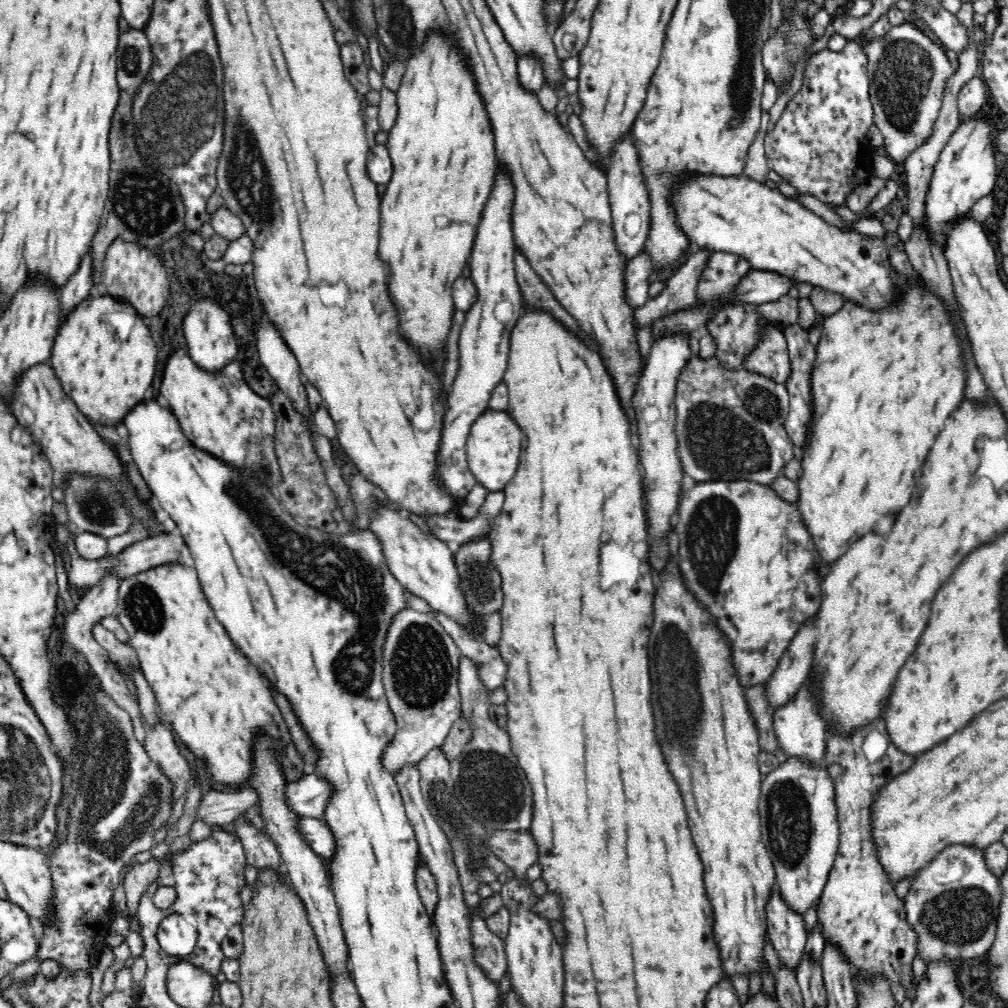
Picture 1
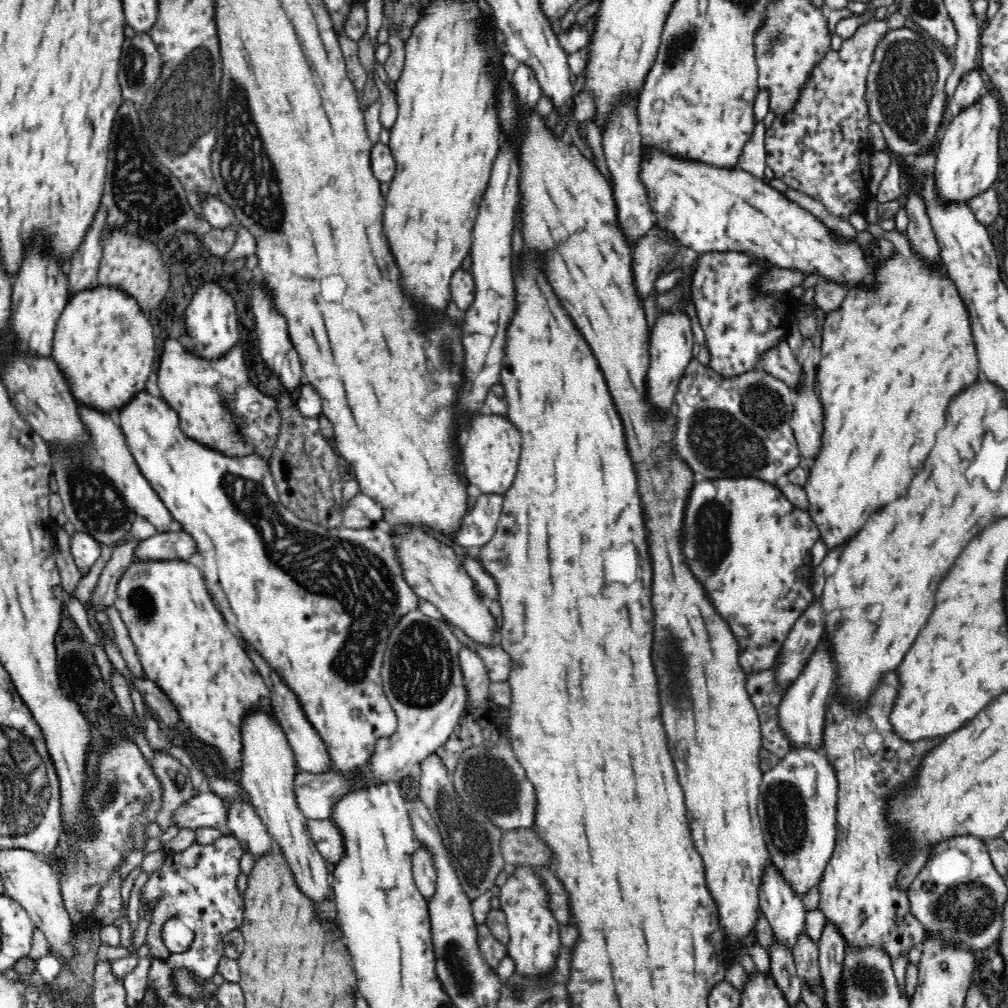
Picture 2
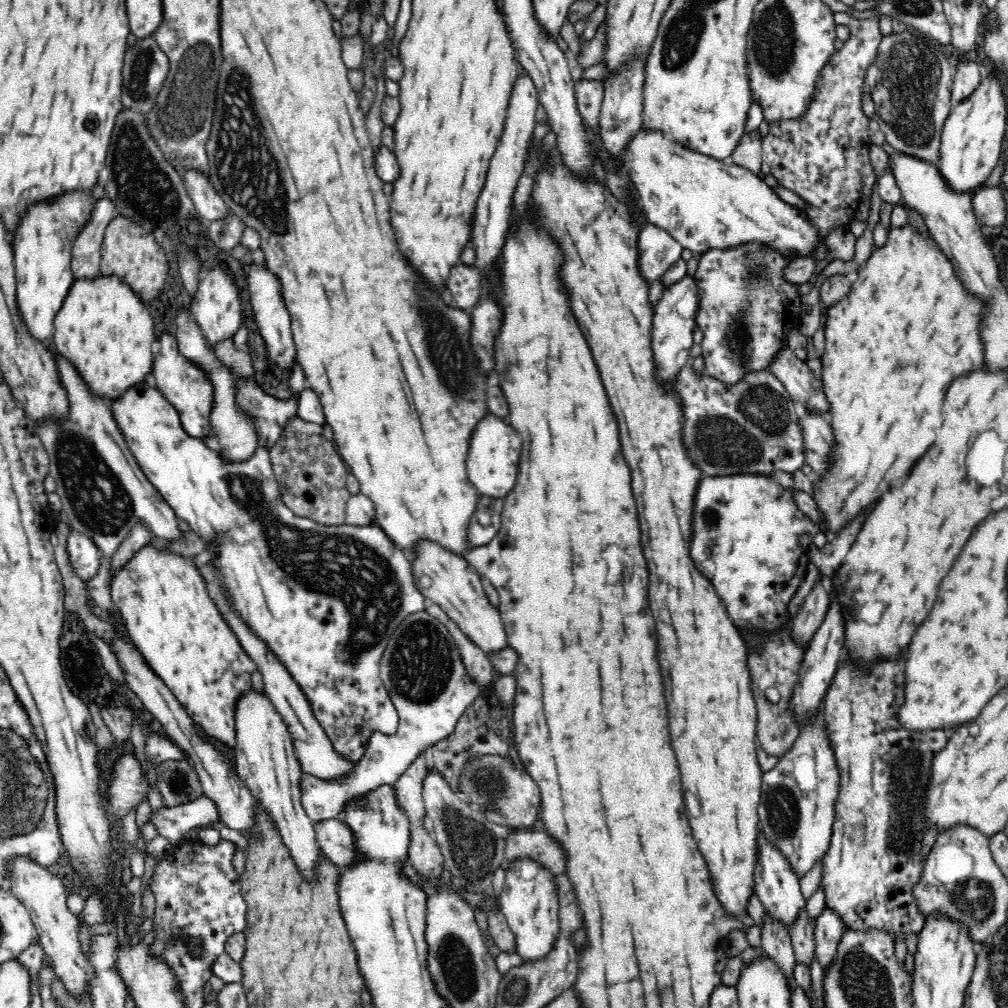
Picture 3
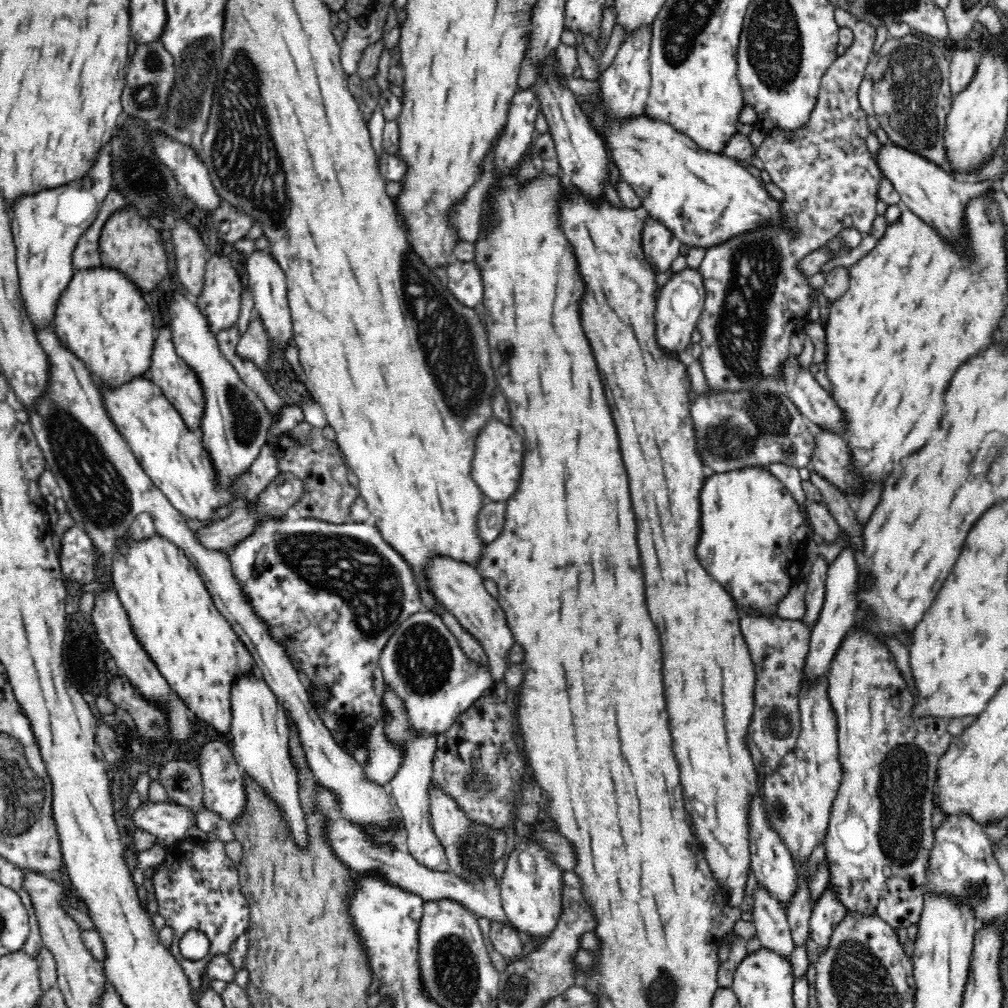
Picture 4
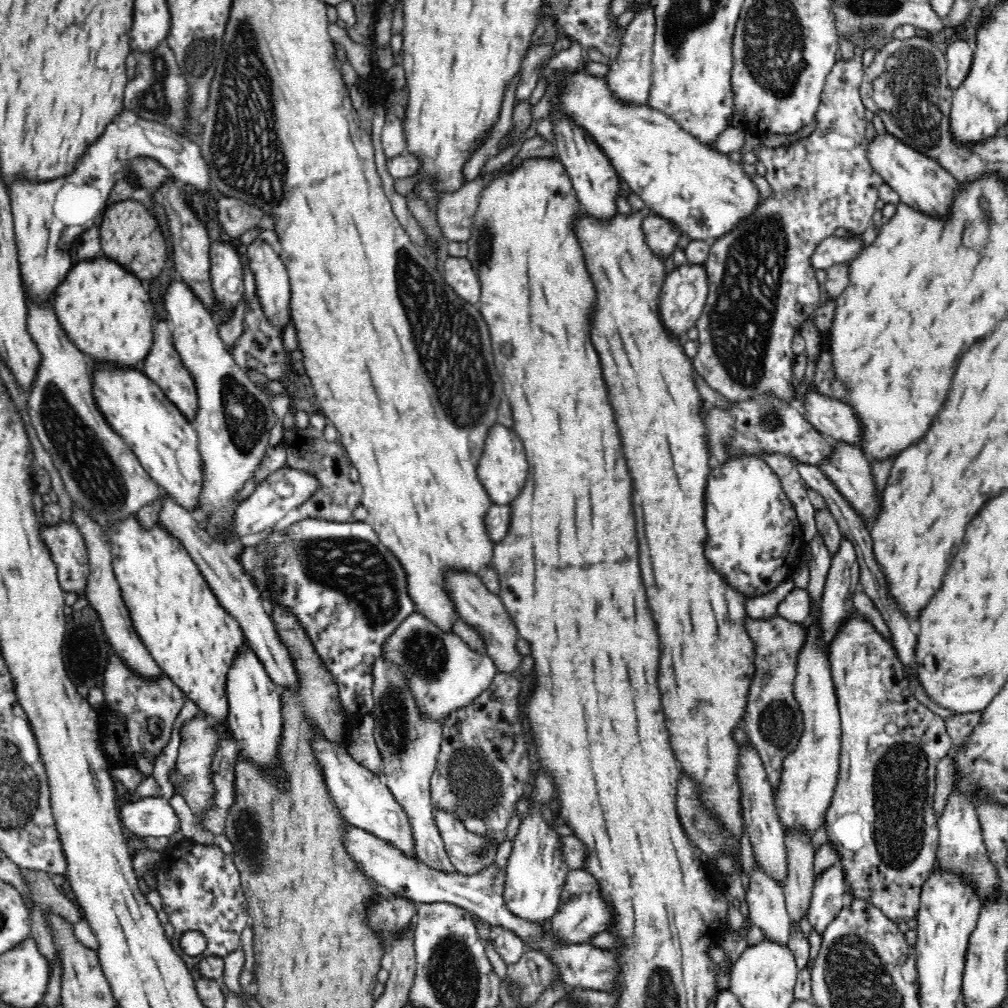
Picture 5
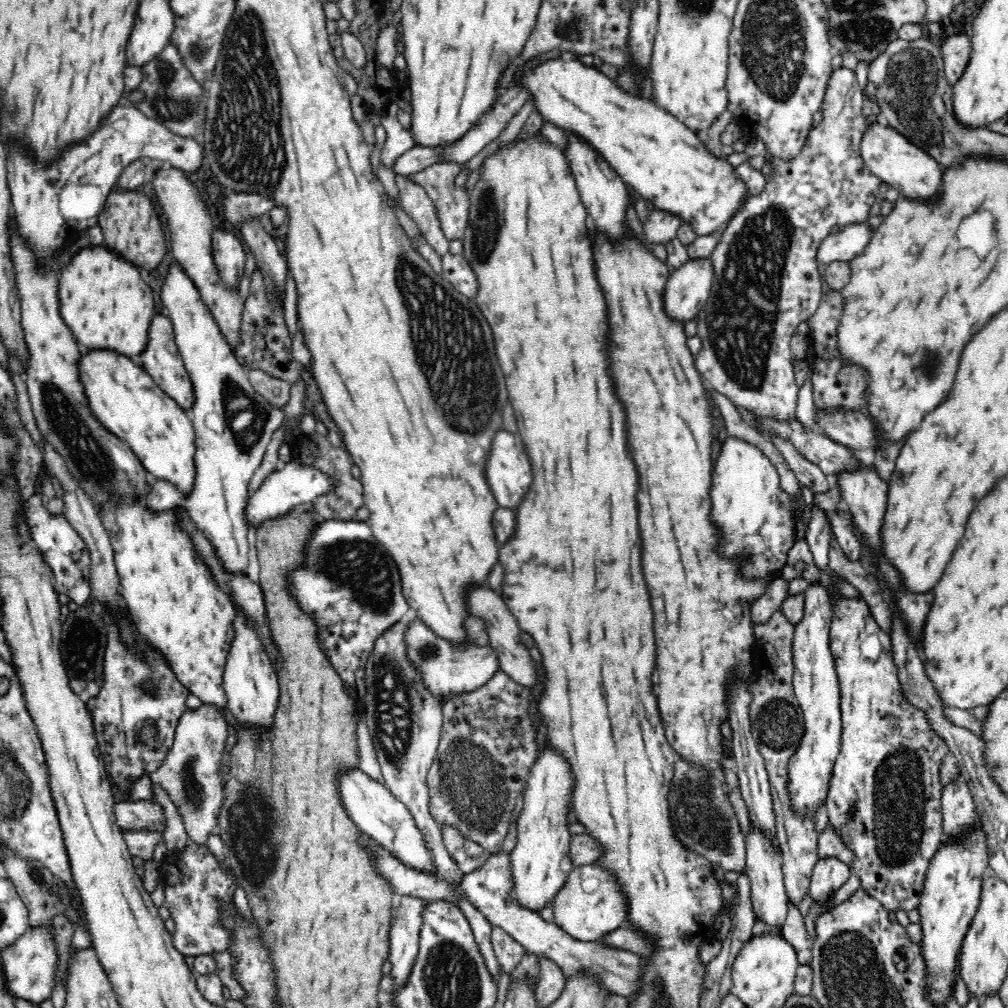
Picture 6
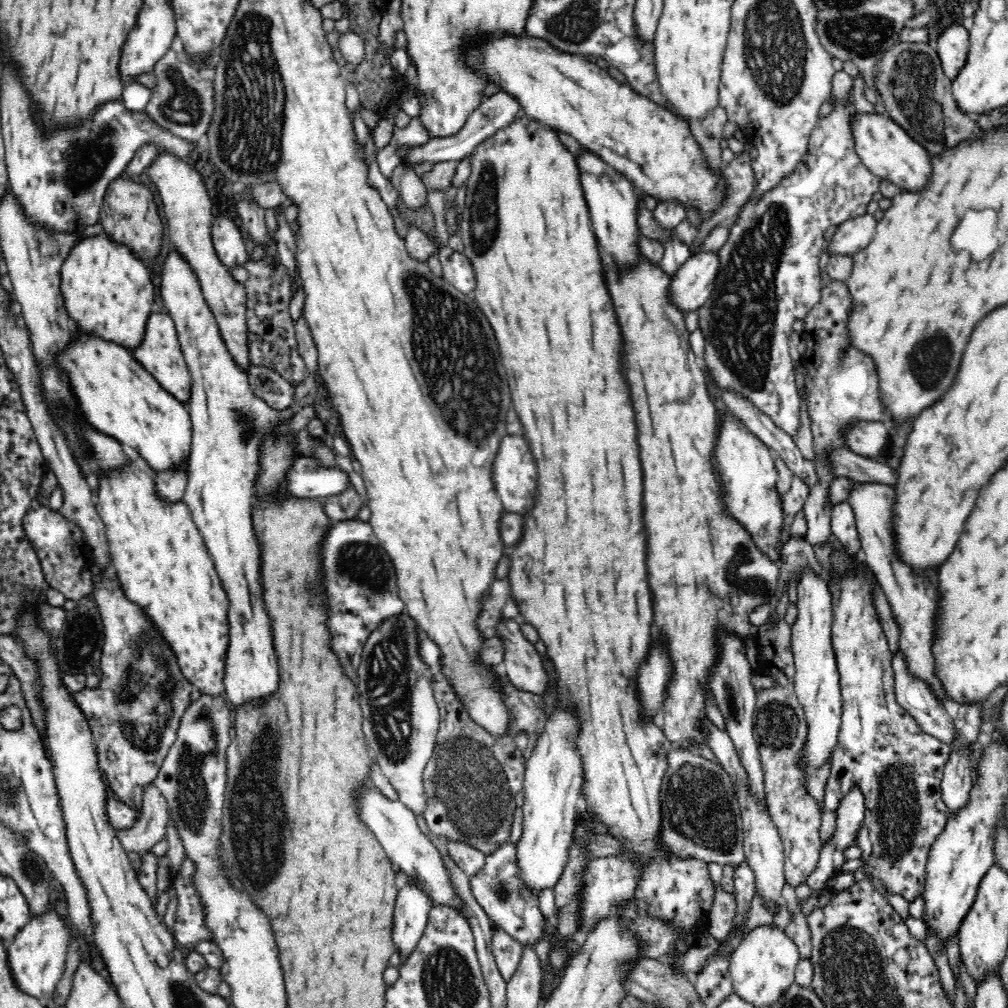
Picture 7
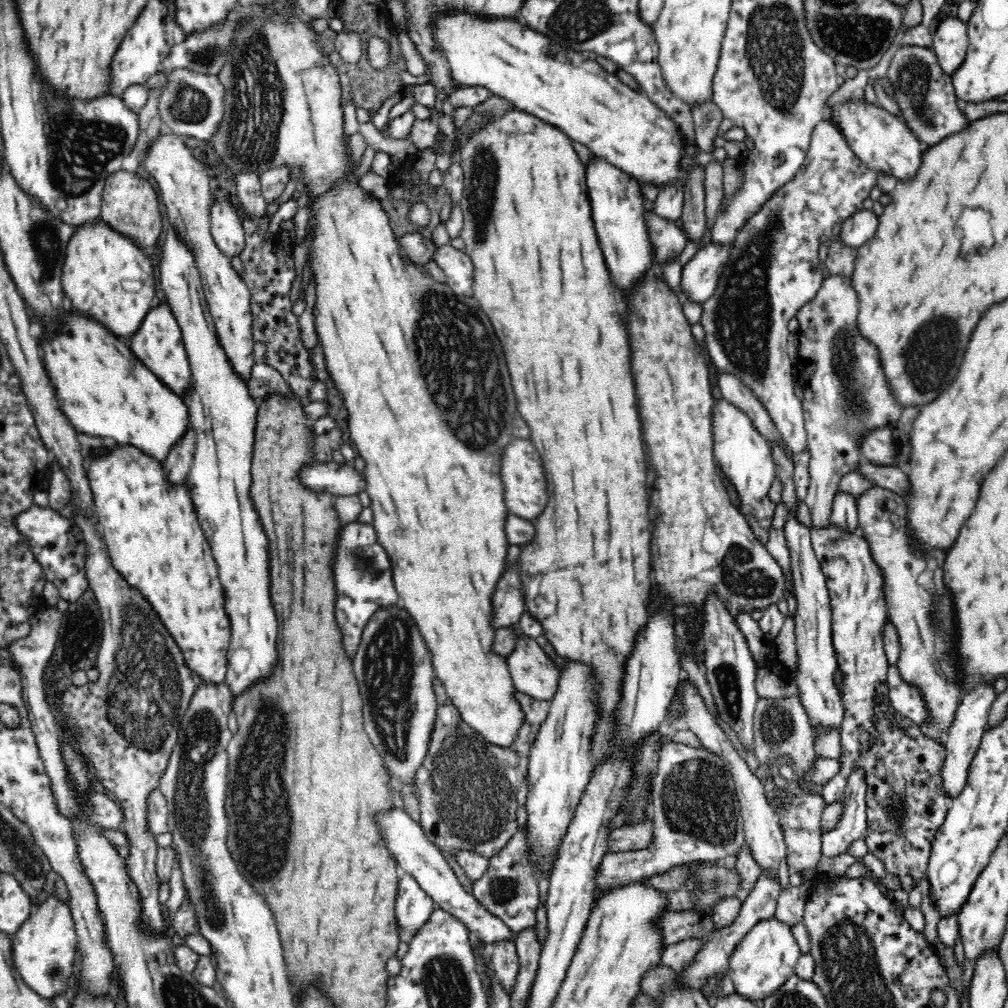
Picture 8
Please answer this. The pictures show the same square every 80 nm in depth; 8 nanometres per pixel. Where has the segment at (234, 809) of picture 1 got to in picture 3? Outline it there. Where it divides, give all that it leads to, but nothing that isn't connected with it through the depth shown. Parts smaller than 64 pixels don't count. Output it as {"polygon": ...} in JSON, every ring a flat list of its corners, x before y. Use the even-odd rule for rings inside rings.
{"polygon":[[207,795,196,798,193,802,174,808,162,808,152,814,151,821,162,836,176,843,184,832,212,827,220,823,220,813,216,803]]}

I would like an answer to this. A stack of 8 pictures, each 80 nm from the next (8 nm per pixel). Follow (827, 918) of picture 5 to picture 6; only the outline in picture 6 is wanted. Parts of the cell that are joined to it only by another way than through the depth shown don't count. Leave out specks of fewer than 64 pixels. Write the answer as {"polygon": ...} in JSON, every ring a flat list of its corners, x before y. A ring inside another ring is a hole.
{"polygon":[[836,858,819,860,812,872,809,886,812,905,815,904,822,908,822,912,816,918,831,911,836,906,834,894,846,884,846,880,850,878,851,874,849,866]]}

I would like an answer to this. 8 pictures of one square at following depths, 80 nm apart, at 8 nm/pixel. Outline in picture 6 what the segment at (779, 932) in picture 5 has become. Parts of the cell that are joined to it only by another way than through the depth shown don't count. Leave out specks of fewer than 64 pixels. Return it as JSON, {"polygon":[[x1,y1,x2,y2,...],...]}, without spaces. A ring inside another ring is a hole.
{"polygon":[[751,827,749,835,745,838,746,843,746,866,745,875,750,879,750,901,756,920,762,921,781,934,781,926,786,920,789,904,788,895,783,881,781,848,779,845,772,845,770,839,764,839,762,833,758,833]]}

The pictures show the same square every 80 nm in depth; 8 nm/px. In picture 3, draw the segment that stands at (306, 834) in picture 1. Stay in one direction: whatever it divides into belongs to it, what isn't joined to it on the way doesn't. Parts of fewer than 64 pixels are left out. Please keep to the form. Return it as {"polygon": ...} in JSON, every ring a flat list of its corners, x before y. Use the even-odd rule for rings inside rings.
{"polygon":[[338,819,314,821,314,832,320,852,326,860,338,868,344,868,356,861,354,835,350,827]]}

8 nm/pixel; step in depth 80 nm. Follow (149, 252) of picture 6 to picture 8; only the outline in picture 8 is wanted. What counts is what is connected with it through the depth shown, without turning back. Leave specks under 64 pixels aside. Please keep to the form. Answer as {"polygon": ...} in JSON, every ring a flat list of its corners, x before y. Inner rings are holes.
{"polygon":[[122,169,107,176,100,220,110,225,120,235,130,239,140,249,154,247,158,237,162,234,162,216,156,190,144,178]]}

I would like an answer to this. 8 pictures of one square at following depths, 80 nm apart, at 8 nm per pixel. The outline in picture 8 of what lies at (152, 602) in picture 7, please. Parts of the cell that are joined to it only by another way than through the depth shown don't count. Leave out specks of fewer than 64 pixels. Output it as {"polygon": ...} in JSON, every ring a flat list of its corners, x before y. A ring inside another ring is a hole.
{"polygon":[[115,443,107,455,98,455,91,460,87,477,93,492,98,525,114,568,132,589,138,589,140,596,152,605,154,613,180,647,190,674,195,674,201,683,208,685,224,683,230,642,226,597,216,561,196,518,196,509,186,483,179,487,168,485,160,463,132,445]]}

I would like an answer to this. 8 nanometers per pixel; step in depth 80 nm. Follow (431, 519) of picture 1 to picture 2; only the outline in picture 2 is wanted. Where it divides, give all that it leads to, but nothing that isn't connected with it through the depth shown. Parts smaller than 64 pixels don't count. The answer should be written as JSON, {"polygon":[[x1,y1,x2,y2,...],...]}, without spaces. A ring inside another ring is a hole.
{"polygon":[[481,493,474,508,462,518,458,531,450,534,450,539,465,548,484,546,497,530,502,507,502,494]]}

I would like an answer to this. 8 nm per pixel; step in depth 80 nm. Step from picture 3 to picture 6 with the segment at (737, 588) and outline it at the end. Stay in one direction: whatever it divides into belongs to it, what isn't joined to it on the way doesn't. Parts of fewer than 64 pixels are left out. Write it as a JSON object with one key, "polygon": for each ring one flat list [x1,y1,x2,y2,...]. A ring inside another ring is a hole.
{"polygon":[[728,436,721,447,720,456,715,462,710,475,712,477,712,482,711,489,709,490,710,514,708,514,708,519,710,519,713,528,720,531,720,538,718,538,718,542,716,542,716,553,720,554,720,557,724,557,724,559,730,559,730,561,736,559,736,561,740,563,738,573,740,573,744,579,748,579,748,581,768,581,768,584,770,584,786,566,789,550,792,548,792,545,799,540,796,538,797,515,795,514,794,506,792,506,790,495,780,487,780,479,776,472,776,468,772,466,770,460,760,451,760,449,756,448,756,446,740,440,739,438]]}

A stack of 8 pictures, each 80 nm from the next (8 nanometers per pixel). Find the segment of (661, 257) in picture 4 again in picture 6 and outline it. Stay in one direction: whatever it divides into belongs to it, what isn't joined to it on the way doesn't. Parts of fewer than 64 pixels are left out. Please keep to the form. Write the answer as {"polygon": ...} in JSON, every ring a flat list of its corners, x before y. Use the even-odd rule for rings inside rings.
{"polygon":[[654,209,642,222,645,242,652,245,668,245,676,237,682,221,672,213]]}

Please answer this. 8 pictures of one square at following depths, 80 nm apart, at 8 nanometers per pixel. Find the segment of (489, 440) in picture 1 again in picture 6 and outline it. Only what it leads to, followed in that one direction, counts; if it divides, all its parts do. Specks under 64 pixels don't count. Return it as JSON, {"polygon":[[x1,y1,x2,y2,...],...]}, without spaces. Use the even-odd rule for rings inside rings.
{"polygon":[[503,428,496,430,496,434,492,438,490,452,488,452,488,460,484,466,484,476,498,506,516,509,516,506,522,502,524,494,528,492,530,484,532,484,532,465,518,432,514,434]]}

